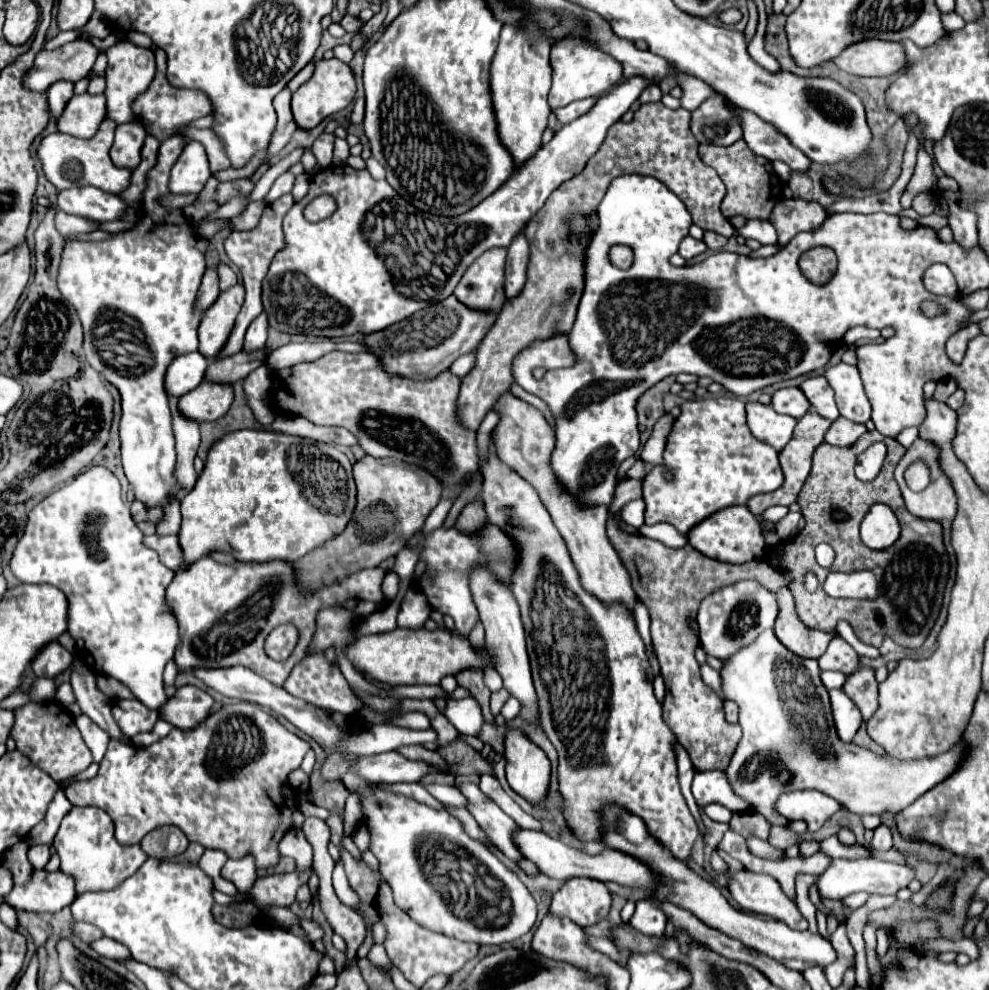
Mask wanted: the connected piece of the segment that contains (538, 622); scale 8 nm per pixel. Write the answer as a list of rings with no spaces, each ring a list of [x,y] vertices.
[[[494,446],[490,448],[488,462],[482,466],[482,476],[484,482],[480,498],[488,518],[498,522],[498,526],[510,526],[510,534],[518,538],[522,550],[522,562],[518,562],[518,570],[512,578],[512,594],[520,606],[526,630],[532,676],[540,704],[540,726],[560,756],[558,778],[560,792],[566,798],[566,818],[570,828],[582,840],[600,840],[600,810],[602,806],[616,802],[640,816],[650,834],[676,858],[688,860],[690,850],[700,836],[700,828],[680,794],[674,756],[676,738],[662,720],[662,704],[656,700],[652,690],[650,664],[634,618],[624,606],[602,606],[602,602],[596,602],[596,598],[590,598],[590,594],[582,590],[566,544],[538,492],[498,460]]]

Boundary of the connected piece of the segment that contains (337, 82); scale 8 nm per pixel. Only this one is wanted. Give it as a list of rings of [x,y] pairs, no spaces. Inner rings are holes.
[[[338,58],[330,60],[318,60],[314,66],[314,74],[308,82],[304,82],[294,94],[292,94],[292,114],[300,128],[314,128],[318,122],[322,122],[326,116],[344,110],[356,94],[356,80],[354,72],[348,64],[340,62]]]

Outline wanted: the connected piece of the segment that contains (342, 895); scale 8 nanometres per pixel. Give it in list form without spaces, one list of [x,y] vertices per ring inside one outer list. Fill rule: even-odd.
[[[342,862],[336,864],[334,874],[332,874],[332,882],[334,882],[336,896],[342,900],[342,904],[346,904],[348,908],[360,912],[360,898],[358,898],[358,894],[350,888],[348,878],[346,878],[346,874],[344,874],[344,866],[342,866]]]

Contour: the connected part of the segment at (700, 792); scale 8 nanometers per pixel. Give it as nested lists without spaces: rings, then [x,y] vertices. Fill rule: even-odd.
[[[710,770],[710,772],[696,772],[694,782],[692,782],[692,794],[698,802],[698,806],[706,804],[722,804],[730,812],[750,812],[746,800],[738,798],[732,790],[730,784],[726,782],[724,772]]]

